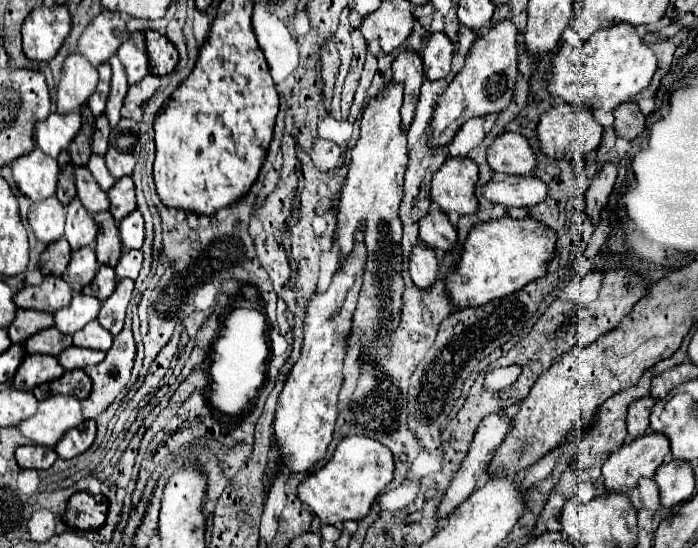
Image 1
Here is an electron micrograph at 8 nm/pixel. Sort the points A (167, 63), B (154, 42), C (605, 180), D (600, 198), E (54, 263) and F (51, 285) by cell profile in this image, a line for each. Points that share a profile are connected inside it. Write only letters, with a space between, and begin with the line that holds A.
A B
C D
E
F

